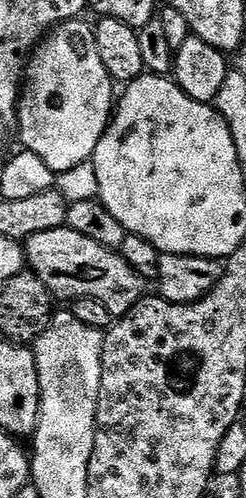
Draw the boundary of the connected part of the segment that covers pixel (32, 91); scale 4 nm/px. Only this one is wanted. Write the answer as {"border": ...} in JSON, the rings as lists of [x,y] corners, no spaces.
{"border":[[[73,19],[64,21],[55,29],[51,30],[45,36],[44,40],[32,50],[27,62],[24,80],[22,82],[22,92],[20,95],[20,103],[18,106],[18,130],[20,129],[20,141],[25,150],[33,152],[43,160],[48,167],[57,175],[66,173],[72,168],[78,167],[84,162],[91,162],[92,153],[98,147],[98,143],[102,139],[105,129],[108,127],[108,122],[114,112],[114,97],[112,101],[112,88],[114,82],[112,76],[106,71],[106,63],[102,63],[102,55],[98,55],[98,43],[96,42],[96,31],[91,24],[87,25],[84,19]]]}

